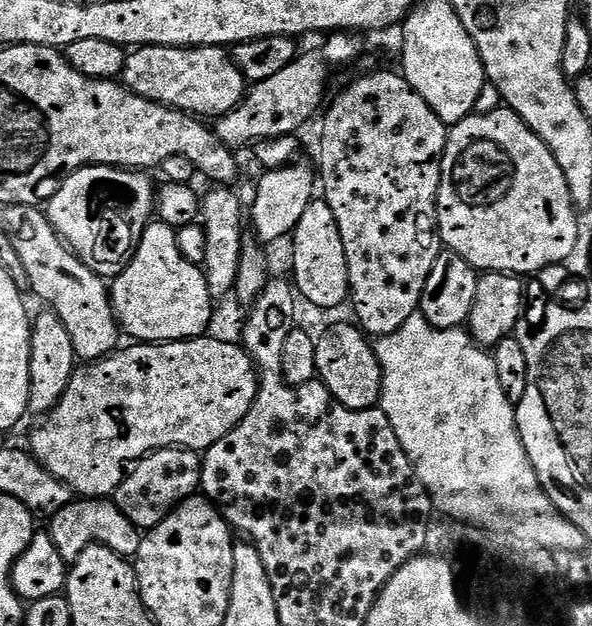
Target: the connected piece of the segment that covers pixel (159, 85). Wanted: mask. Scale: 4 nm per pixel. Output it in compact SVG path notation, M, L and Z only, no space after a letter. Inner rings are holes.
M137 46L124 59L122 82L146 100L163 102L205 120L230 113L246 93L245 76L223 46Z

